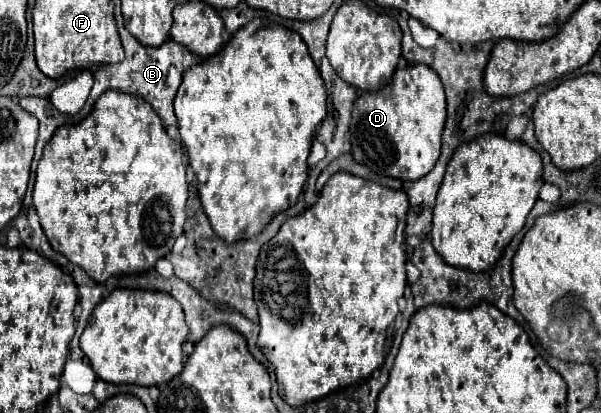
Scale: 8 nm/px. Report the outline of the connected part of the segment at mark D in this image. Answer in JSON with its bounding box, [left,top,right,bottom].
[350,63,446,181]

